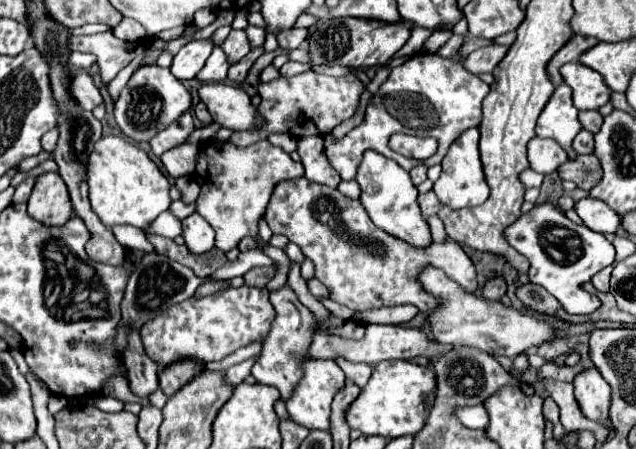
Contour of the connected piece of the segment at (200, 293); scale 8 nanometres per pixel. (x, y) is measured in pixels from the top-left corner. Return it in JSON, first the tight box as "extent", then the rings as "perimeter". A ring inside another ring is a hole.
{"extent":[195,281,229,299],"perimeter":[[[219,281],[219,283],[203,283],[201,287],[197,287],[195,297],[201,299],[201,297],[205,297],[205,295],[213,295],[213,293],[217,293],[217,291],[225,289],[225,287],[229,287],[229,283],[225,283],[225,281]]]}

